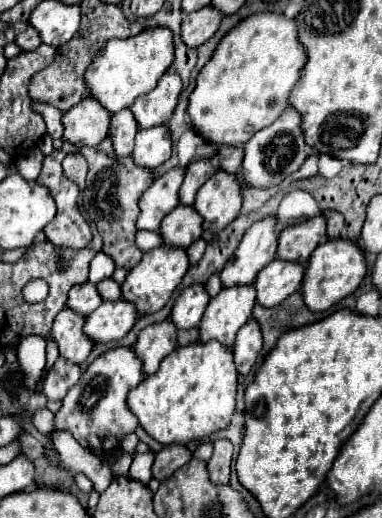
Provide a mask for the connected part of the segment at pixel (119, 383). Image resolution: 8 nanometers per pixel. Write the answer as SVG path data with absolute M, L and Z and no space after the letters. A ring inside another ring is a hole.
M116 347L102 353L64 397L60 411L54 415L54 431L70 431L84 449L98 457L108 457L120 447L122 437L134 433L138 427L136 417L124 403L126 393L134 389L142 377L142 361L132 349Z

